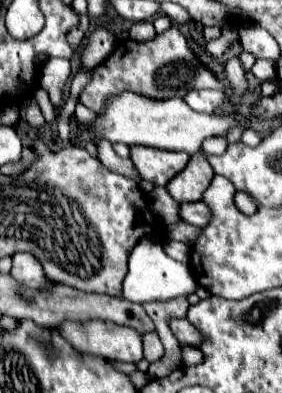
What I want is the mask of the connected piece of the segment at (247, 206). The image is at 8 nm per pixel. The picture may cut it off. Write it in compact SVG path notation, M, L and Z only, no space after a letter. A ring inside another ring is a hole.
M250 192L236 194L236 206L238 206L244 214L254 214L254 212L256 212L256 200L252 198Z

